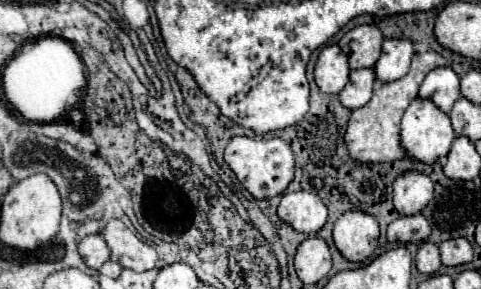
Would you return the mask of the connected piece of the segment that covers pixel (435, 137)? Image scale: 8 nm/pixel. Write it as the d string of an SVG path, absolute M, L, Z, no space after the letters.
M414 99L402 117L404 149L408 157L434 163L450 151L456 137L448 113L440 111L430 99Z

